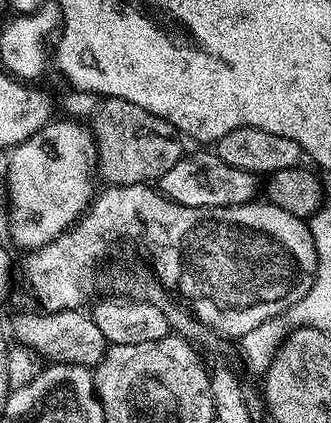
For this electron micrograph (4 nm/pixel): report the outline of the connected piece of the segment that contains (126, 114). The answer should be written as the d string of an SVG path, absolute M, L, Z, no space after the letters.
M117 97L105 100L99 106L94 124L94 136L98 146L98 177L101 182L104 180L108 185L148 185L159 182L160 177L166 175L166 171L170 171L170 167L174 167L174 163L178 163L181 157L185 156L185 142L171 123Z

